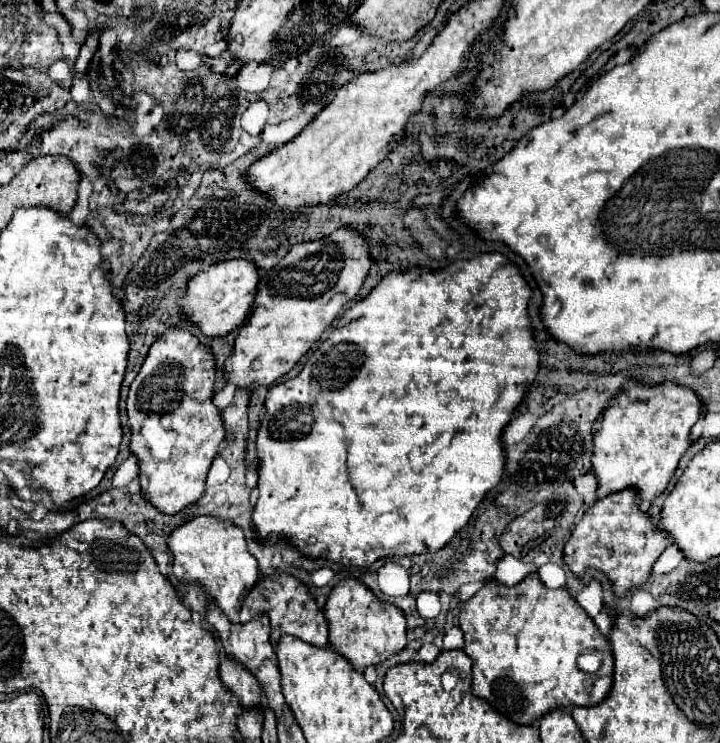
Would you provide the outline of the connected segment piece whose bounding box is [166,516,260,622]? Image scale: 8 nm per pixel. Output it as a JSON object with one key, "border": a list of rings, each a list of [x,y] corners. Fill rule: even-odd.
{"border":[[[198,516],[174,528],[168,534],[166,544],[174,558],[172,562],[174,576],[182,582],[198,580],[204,586],[206,594],[220,604],[222,612],[226,612],[230,620],[238,622],[242,600],[246,598],[248,590],[260,580],[258,562],[248,552],[242,528],[224,518]]]}

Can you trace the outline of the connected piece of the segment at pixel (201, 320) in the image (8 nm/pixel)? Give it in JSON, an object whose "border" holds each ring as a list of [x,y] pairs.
{"border":[[[244,258],[224,260],[212,264],[204,272],[198,272],[188,282],[188,292],[180,300],[180,306],[184,308],[188,320],[196,322],[206,336],[224,336],[230,330],[242,326],[246,316],[250,314],[258,290],[258,280],[260,280],[260,268],[254,262]]]}

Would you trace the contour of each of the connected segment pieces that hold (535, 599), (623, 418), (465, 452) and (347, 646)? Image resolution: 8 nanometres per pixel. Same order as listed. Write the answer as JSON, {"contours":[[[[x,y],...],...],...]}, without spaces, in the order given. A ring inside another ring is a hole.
{"contours":[[[[536,572],[526,576],[516,586],[506,586],[494,578],[486,580],[482,588],[464,602],[458,618],[458,626],[464,632],[464,652],[472,658],[472,694],[488,700],[500,714],[506,714],[516,724],[534,724],[534,720],[554,708],[594,706],[602,702],[612,686],[612,648],[606,636],[598,630],[592,618],[574,600],[568,588],[550,590],[542,584]],[[586,652],[602,652],[602,664],[598,672],[580,672],[576,658]]],[[[632,376],[624,388],[610,398],[598,424],[594,426],[594,458],[592,474],[598,478],[598,498],[622,488],[636,488],[638,500],[654,500],[660,496],[674,470],[690,448],[690,428],[700,420],[700,396],[676,382],[646,384]]],[[[484,252],[468,262],[458,260],[440,270],[412,266],[404,272],[388,272],[366,298],[352,304],[340,316],[336,328],[310,354],[302,372],[294,380],[274,384],[266,394],[266,416],[258,432],[258,502],[252,514],[258,536],[262,540],[288,538],[300,552],[312,558],[326,558],[360,568],[368,568],[378,558],[422,554],[424,546],[428,552],[446,546],[470,520],[486,492],[502,480],[506,452],[500,440],[504,428],[520,406],[526,388],[530,388],[538,376],[540,354],[528,316],[530,298],[532,288],[526,284],[518,266],[512,266],[502,252]]],[[[350,578],[344,584],[336,584],[328,596],[324,608],[330,626],[330,644],[348,658],[356,670],[364,670],[370,664],[378,664],[406,646],[406,618],[404,612],[388,602],[380,602],[376,594],[360,580]]]]}

